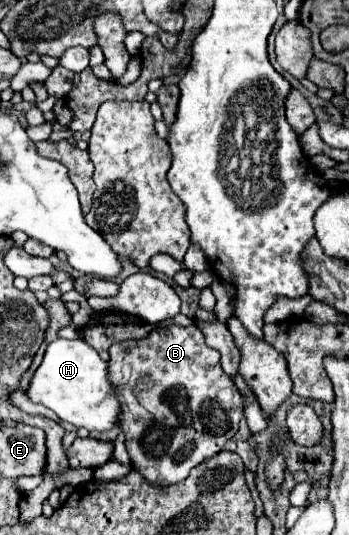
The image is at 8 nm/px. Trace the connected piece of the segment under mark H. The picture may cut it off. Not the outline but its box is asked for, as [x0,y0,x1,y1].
[26,338,120,430]

